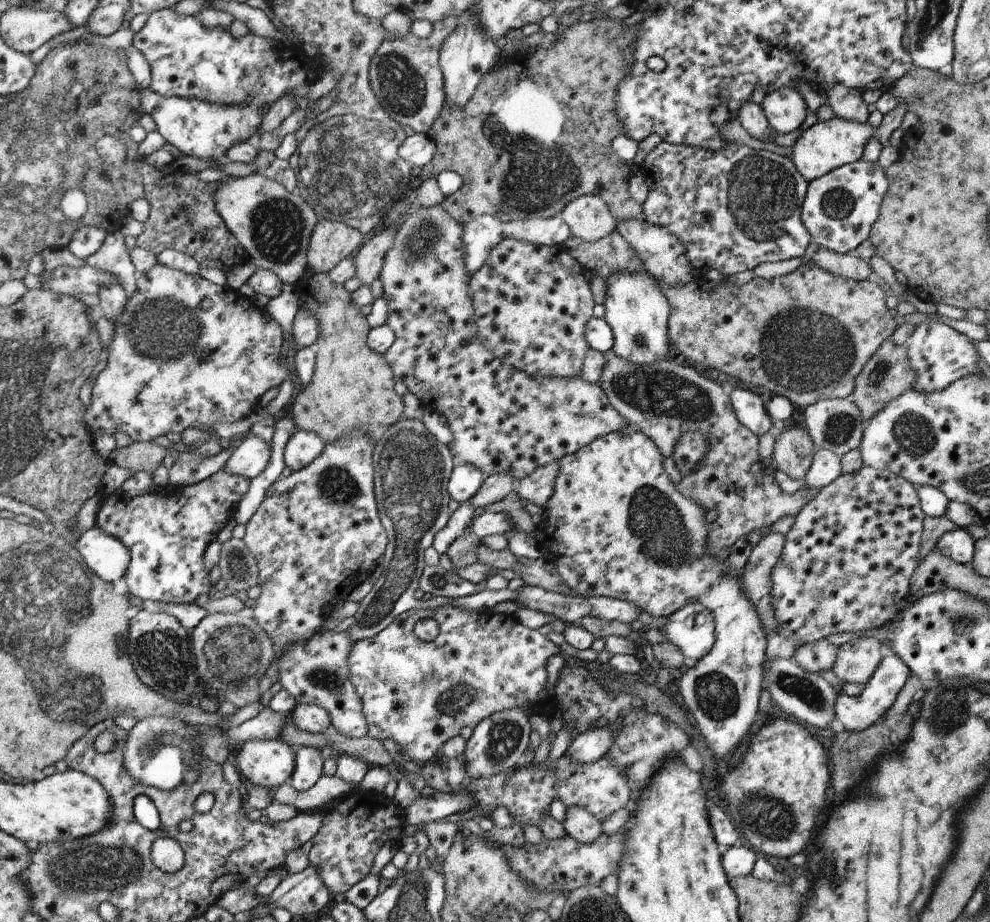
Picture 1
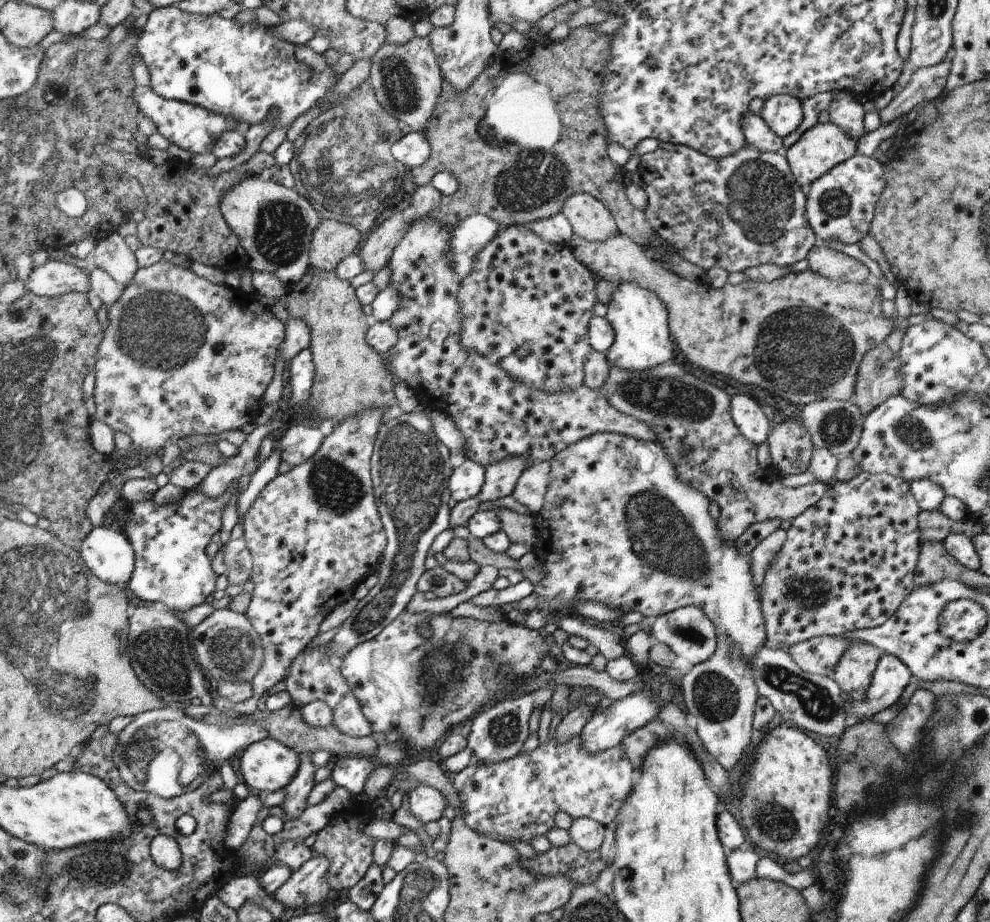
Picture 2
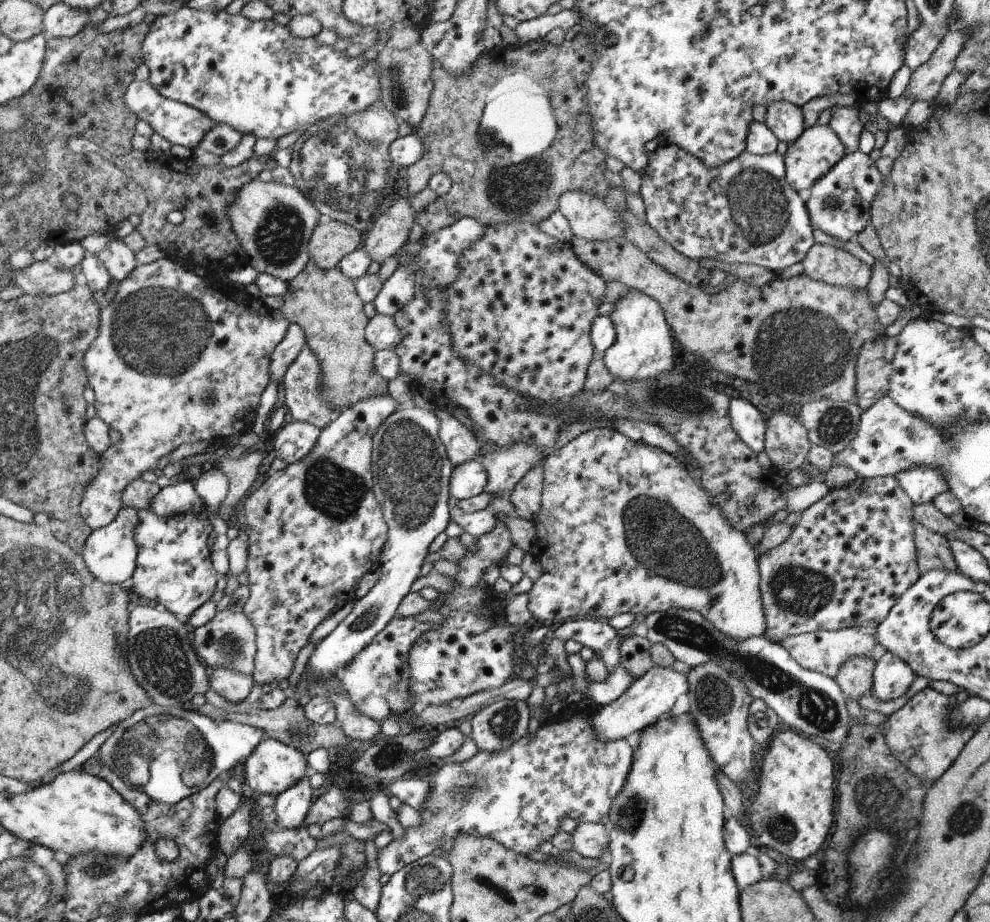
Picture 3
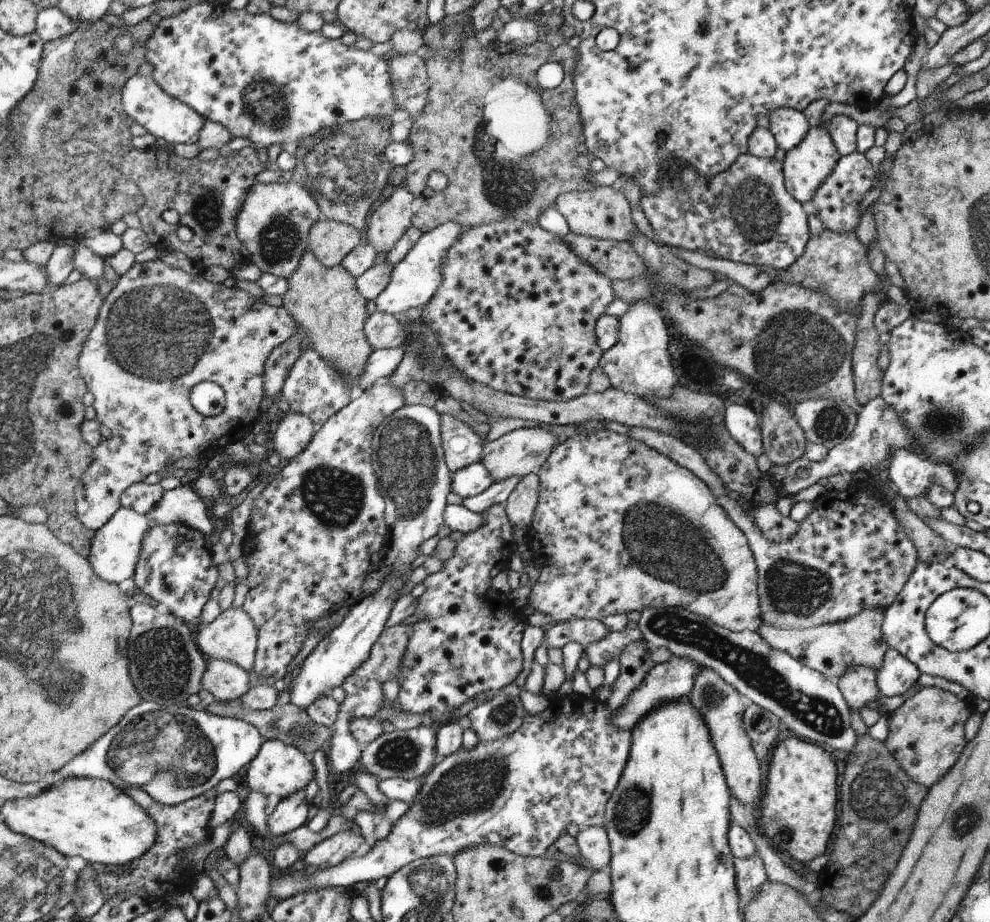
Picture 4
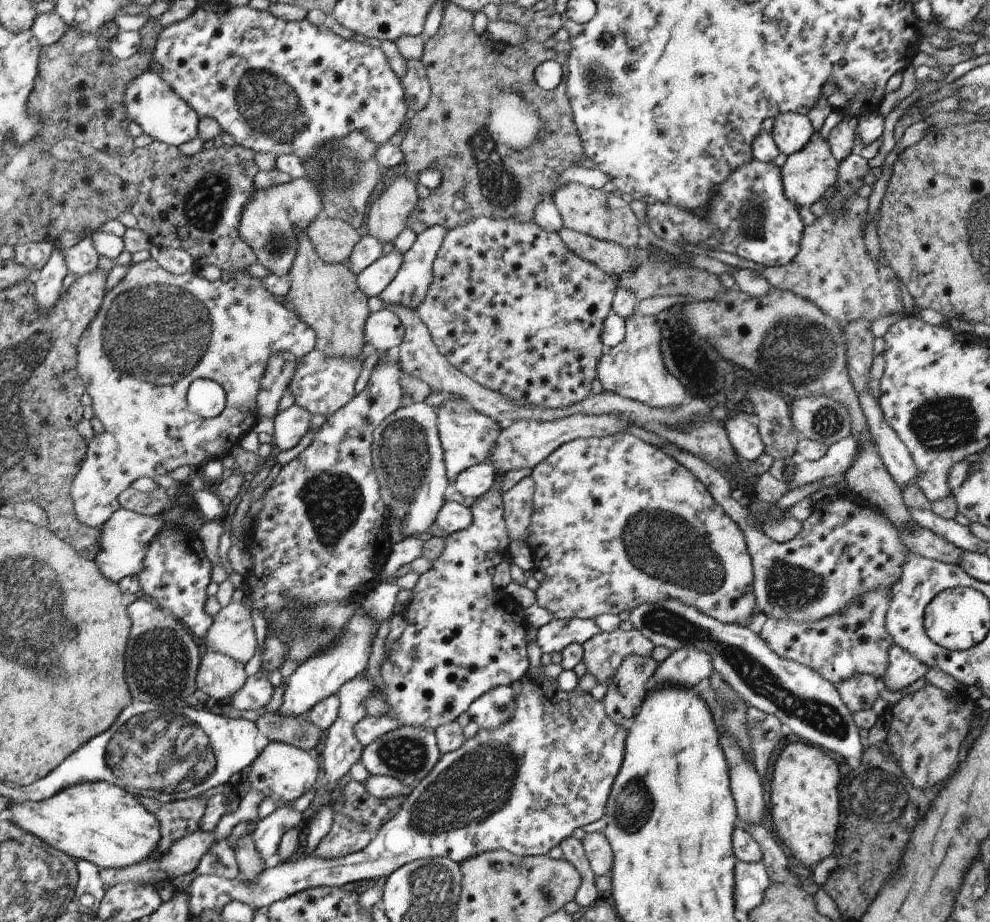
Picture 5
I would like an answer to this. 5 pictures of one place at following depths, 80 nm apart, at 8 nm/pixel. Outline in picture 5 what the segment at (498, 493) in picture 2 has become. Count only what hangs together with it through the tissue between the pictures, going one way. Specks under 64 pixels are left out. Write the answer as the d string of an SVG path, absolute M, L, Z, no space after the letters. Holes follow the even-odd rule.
M572 415L571 417L560 419L557 421L546 421L546 422L536 422L536 421L516 421L512 426L505 428L500 431L500 436L496 440L496 444L492 446L492 452L488 456L487 462L490 462L492 466L495 467L497 473L506 472L508 470L520 470L520 469L533 469L535 466L538 466L543 460L546 460L559 446L567 443L568 441L577 439L577 438L590 438L598 437L602 438L611 434L616 434L617 432L622 432L627 427L634 425L629 421L626 421L623 417L619 415Z

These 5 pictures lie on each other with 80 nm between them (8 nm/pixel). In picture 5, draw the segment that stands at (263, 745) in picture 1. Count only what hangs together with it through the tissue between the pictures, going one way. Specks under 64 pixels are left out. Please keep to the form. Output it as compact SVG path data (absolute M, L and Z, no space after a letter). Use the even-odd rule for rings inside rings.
M270 741L262 753L256 757L252 770L245 777L250 781L251 788L260 792L264 797L271 798L276 807L292 803L303 797L308 790L318 784L319 774L322 773L314 753L302 750L288 743Z

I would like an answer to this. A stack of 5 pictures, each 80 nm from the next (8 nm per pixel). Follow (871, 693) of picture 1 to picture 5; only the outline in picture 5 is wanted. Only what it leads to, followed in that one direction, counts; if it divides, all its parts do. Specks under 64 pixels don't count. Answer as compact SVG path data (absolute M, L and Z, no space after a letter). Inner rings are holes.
M892 645L889 648L889 659L886 672L883 674L883 688L892 692L898 692L905 687L922 678L929 668L917 659L915 656L908 654L906 649L898 645Z

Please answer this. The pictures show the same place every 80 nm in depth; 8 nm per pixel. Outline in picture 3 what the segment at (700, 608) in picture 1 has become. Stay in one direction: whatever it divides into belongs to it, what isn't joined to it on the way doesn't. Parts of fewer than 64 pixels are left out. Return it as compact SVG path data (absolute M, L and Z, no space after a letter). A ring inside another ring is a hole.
M669 608L658 611L646 617L646 636L654 644L664 644L674 658L688 663L692 668L710 662L720 663L729 673L736 675L744 683L747 691L755 698L764 700L766 704L779 716L779 720L796 732L810 738L821 736L834 746L842 746L845 738L850 734L852 720L846 709L847 696L842 692L836 679L809 671L800 666L792 655L780 644L774 644L766 636L750 637L743 641L726 636L720 632L707 618L692 609Z

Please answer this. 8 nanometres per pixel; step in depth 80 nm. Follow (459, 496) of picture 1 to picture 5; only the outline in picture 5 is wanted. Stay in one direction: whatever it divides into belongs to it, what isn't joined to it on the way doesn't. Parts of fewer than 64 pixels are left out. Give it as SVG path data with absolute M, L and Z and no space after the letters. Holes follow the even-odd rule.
M490 462L473 465L464 470L453 483L453 491L457 491L466 500L474 500L483 497L495 485L497 471Z

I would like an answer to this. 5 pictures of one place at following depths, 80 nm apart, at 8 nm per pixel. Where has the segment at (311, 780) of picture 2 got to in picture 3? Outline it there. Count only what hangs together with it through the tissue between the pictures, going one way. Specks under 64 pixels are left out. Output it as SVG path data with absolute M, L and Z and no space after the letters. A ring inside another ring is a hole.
M310 775L302 777L292 788L276 796L273 811L276 812L278 828L298 829L302 826L316 796L309 778Z

